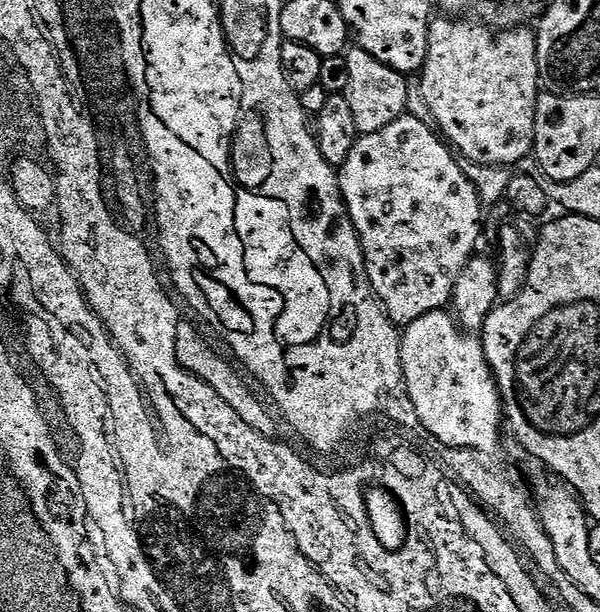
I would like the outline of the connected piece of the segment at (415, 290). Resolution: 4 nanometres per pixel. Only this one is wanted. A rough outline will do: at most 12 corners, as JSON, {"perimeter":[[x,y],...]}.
{"perimeter":[[406,114],[337,173],[402,328],[452,301],[485,207]]}

